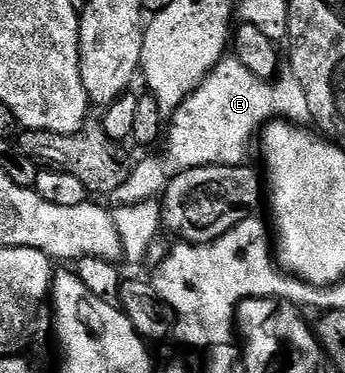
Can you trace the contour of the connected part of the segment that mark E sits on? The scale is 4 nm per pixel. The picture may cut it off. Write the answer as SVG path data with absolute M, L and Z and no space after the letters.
M221 62L209 72L201 84L177 106L171 114L170 127L166 129L162 161L158 157L148 157L131 174L129 172L123 184L110 196L110 201L116 207L153 200L162 193L168 180L188 169L239 166L245 160L243 158L250 139L253 135L255 138L263 125L279 119L296 121L307 116L304 89L296 73L282 69L274 80L259 80L250 71L226 62Z

